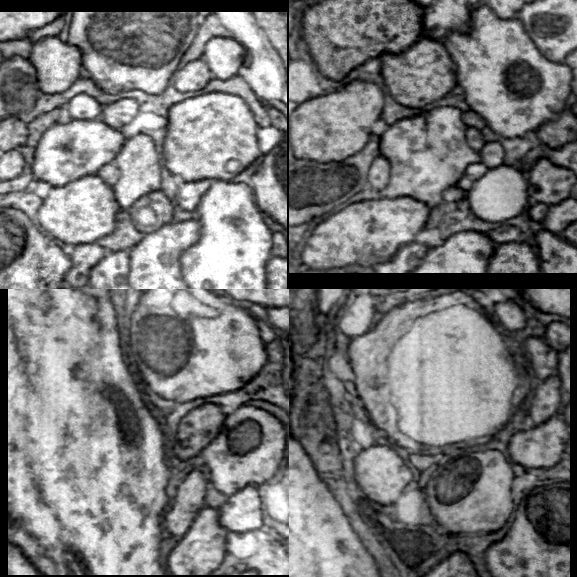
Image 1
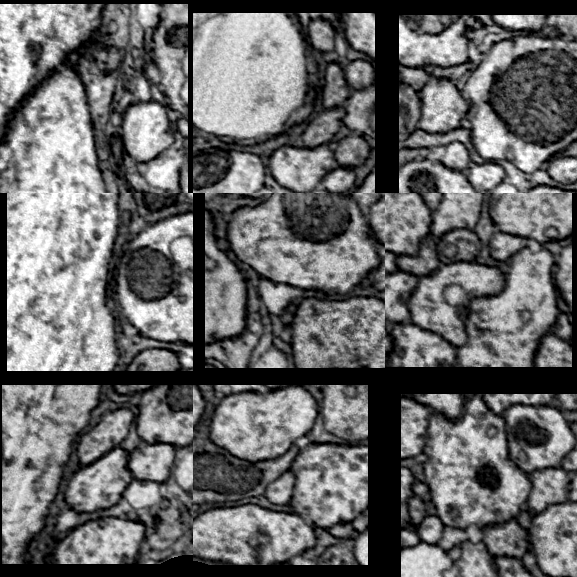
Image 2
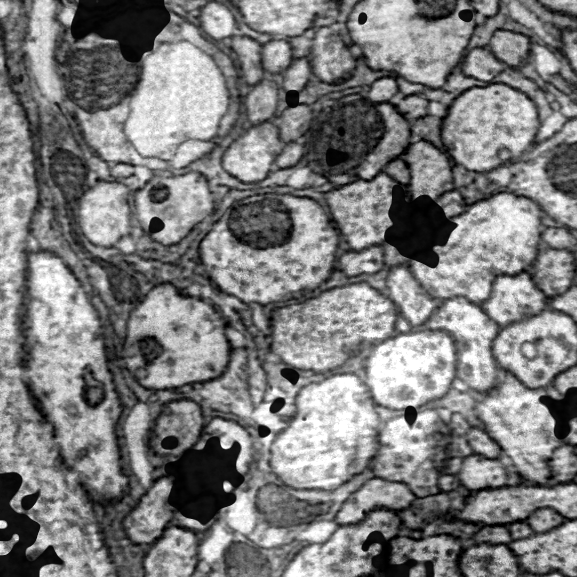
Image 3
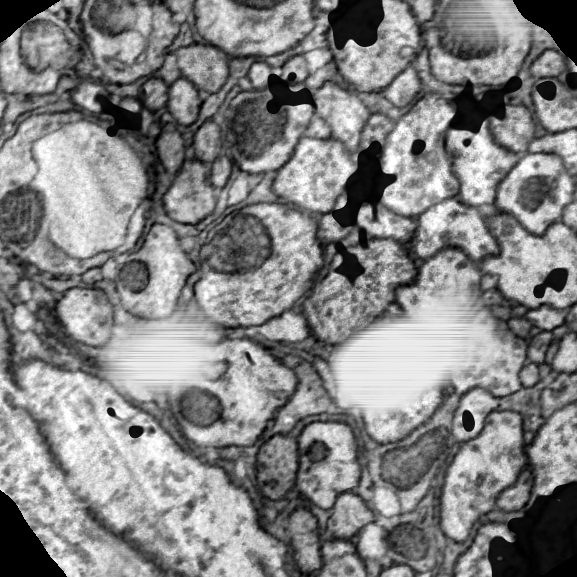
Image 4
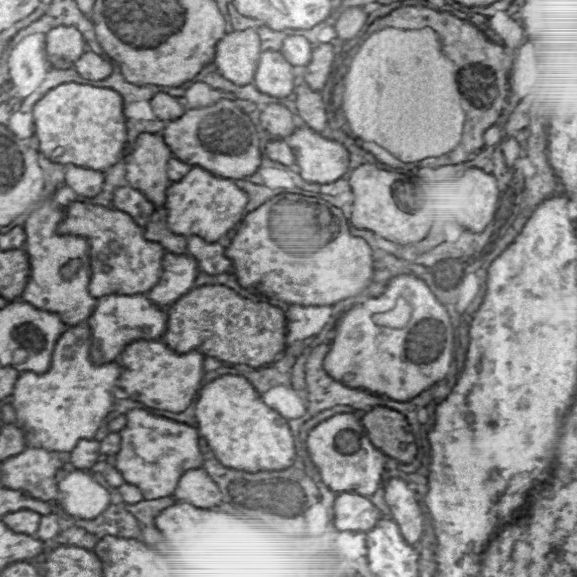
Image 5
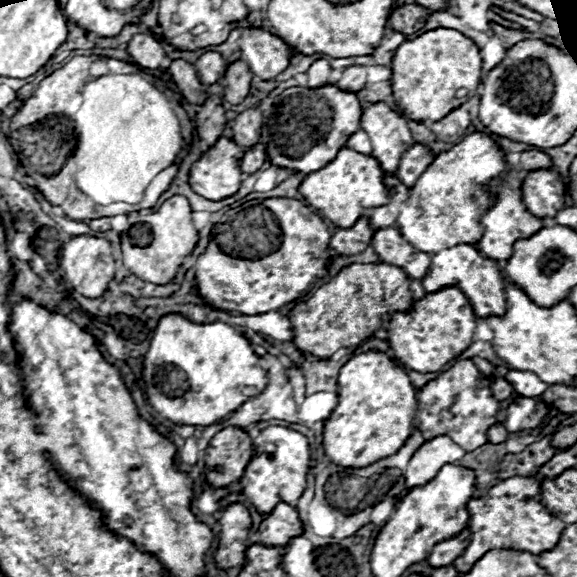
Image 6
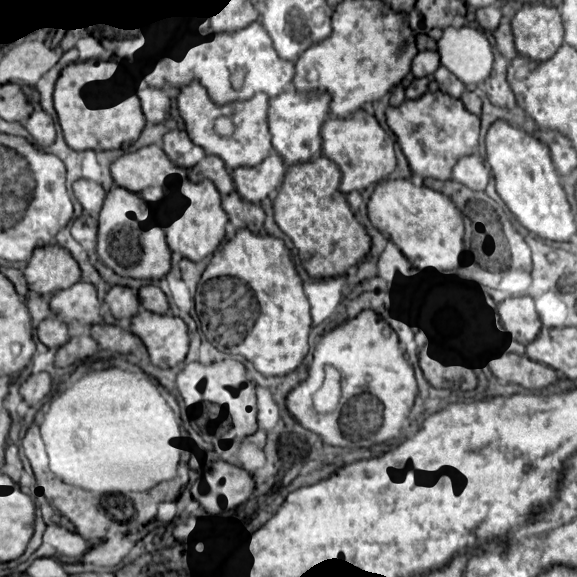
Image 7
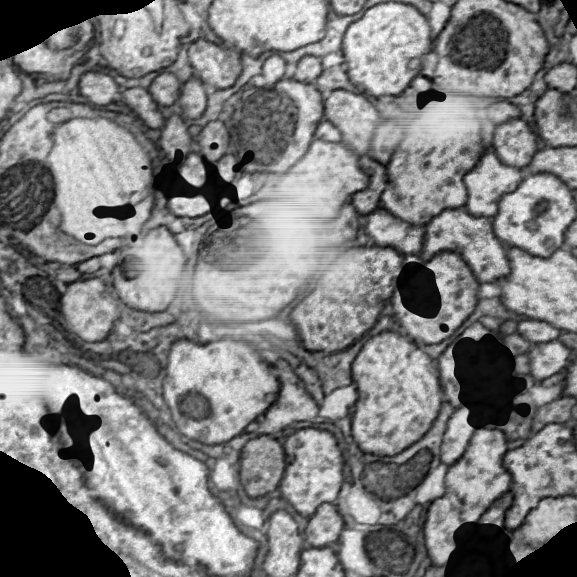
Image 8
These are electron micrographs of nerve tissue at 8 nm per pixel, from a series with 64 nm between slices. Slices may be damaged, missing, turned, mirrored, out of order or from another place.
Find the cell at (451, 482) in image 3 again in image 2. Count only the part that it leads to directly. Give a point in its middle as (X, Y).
(345, 532)

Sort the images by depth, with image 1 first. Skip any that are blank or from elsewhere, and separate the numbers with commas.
1, 2, 7, 5, 4, 6, 8, 3

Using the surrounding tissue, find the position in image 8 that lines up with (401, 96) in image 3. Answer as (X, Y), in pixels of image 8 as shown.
(293, 66)

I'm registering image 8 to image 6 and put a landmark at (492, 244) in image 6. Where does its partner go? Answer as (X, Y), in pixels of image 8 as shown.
(478, 202)

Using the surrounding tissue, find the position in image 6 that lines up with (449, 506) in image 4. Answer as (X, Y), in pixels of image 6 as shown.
(385, 541)

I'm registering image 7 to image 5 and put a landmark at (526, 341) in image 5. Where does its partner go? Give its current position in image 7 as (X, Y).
(375, 517)

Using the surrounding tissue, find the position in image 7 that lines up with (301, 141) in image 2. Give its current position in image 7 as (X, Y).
(139, 350)

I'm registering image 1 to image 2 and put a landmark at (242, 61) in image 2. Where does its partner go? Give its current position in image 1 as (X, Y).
(446, 368)

